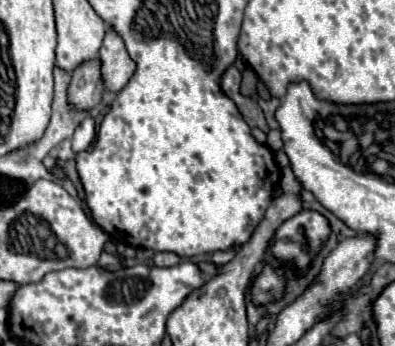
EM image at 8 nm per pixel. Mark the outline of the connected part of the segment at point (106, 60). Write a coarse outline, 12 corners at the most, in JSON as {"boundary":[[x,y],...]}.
{"boundary":[[113,28],[99,50],[105,88],[119,92],[137,68]]}

